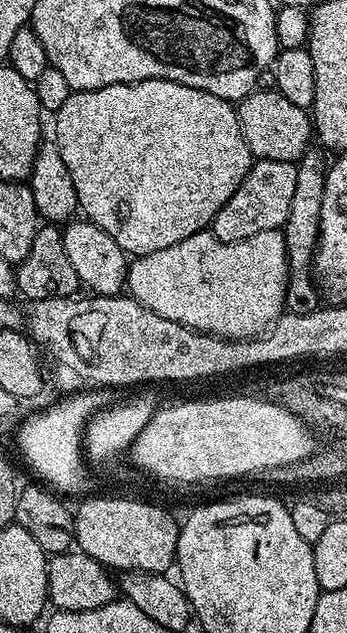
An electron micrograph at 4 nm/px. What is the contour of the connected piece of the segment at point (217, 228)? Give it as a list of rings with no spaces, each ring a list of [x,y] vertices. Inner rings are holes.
[[[257,160],[249,173],[243,178],[239,190],[227,198],[223,210],[215,214],[211,231],[219,242],[243,242],[263,230],[284,229],[287,214],[291,214],[291,198],[295,194],[295,174],[297,165],[294,162],[275,162],[274,160]]]

